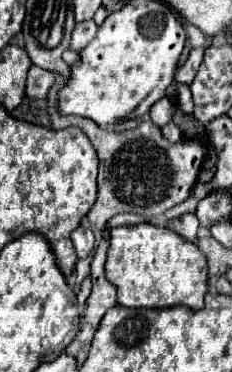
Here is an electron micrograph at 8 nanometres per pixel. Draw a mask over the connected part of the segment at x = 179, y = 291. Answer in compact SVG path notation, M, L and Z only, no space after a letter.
M144 222L112 230L106 278L118 288L118 304L122 306L170 308L184 304L200 310L208 290L208 262L194 242L184 242L174 230Z

